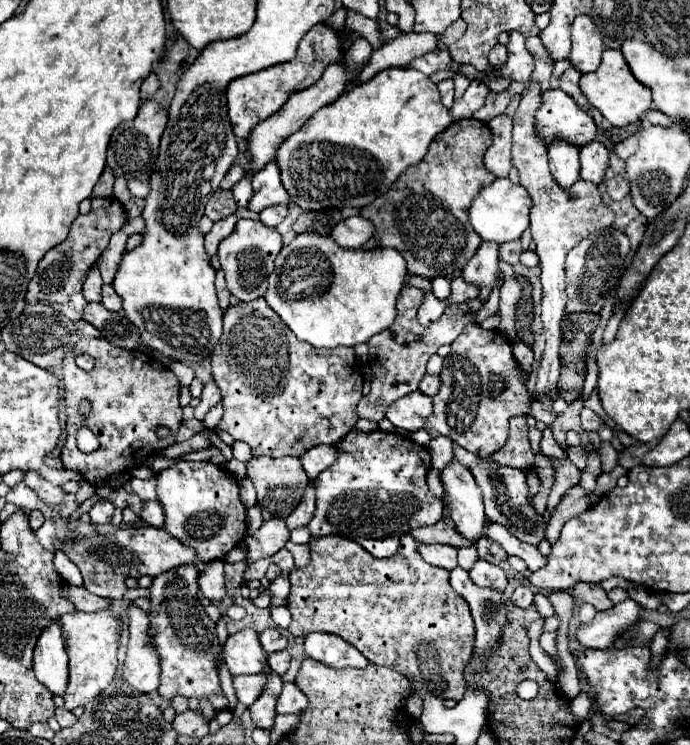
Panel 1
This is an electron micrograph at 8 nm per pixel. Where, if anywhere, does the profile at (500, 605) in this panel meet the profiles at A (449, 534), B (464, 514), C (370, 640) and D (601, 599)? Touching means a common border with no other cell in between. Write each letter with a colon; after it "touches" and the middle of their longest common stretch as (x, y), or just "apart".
A: apart
B: apart
C: touches (468, 610)
D: apart

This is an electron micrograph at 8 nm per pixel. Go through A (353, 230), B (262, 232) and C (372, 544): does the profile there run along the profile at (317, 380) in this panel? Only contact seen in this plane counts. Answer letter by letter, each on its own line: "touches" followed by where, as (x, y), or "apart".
A: apart
B: touches (251, 300)
C: touches (345, 436)

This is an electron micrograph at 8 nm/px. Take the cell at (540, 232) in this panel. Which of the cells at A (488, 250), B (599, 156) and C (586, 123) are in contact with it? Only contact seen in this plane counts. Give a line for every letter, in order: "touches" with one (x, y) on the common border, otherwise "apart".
A: apart
B: touches (588, 182)
C: touches (534, 121)

